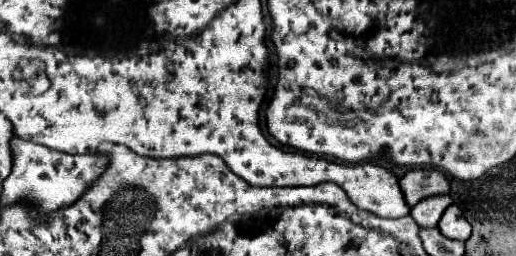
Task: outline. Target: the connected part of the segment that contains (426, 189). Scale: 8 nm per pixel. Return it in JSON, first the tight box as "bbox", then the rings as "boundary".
{"bbox":[399,167,449,207],"boundary":[[[431,167],[411,169],[409,173],[403,175],[403,179],[399,183],[401,183],[403,195],[411,207],[417,205],[425,197],[449,193],[449,179],[437,167],[433,167],[433,169]]]}

